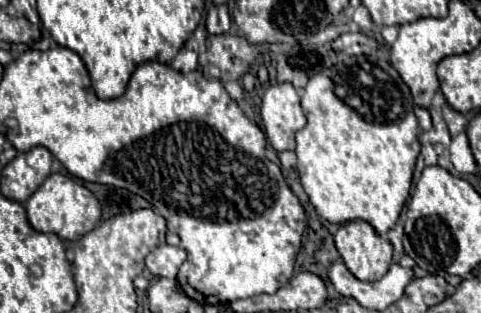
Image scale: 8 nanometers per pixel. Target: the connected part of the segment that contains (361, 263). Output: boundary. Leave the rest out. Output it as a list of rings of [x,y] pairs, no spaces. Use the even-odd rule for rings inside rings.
[[[363,220],[343,224],[335,234],[335,246],[337,246],[345,266],[351,270],[351,274],[355,278],[359,278],[359,280],[365,280],[365,282],[379,280],[383,274],[387,274],[387,270],[389,270],[389,266],[393,262],[393,246],[391,246],[391,242],[381,238],[373,230],[373,226],[369,222],[363,222]]]

